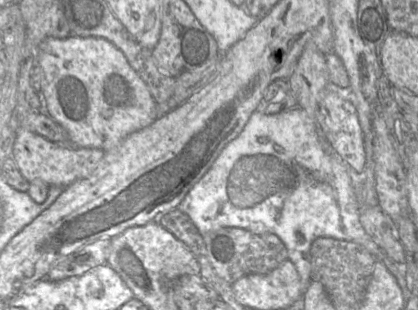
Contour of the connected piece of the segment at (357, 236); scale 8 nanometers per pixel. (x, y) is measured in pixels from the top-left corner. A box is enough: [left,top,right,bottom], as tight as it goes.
[177,107,388,291]

